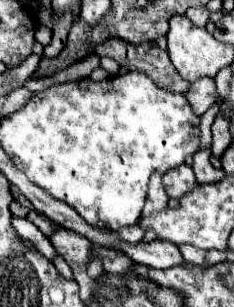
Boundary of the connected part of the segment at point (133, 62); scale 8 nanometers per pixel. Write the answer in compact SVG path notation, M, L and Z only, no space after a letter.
M111 40L103 46L95 46L93 52L99 56L113 58L115 62L119 62L119 66L127 70L137 70L137 72L147 74L163 90L185 94L191 86L187 80L183 80L177 74L167 50L163 50L157 42L145 42L139 46L131 46L127 42Z

